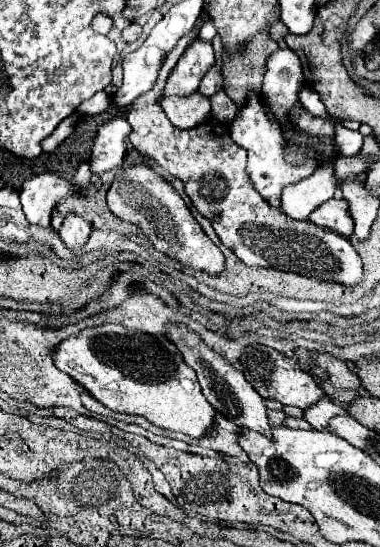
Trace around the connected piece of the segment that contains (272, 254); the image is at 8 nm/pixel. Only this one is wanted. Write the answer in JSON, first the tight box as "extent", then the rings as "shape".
{"extent":[127,87,363,287],"shape":[[[155,87],[133,101],[127,113],[127,121],[133,129],[129,141],[155,169],[171,173],[183,181],[193,207],[211,221],[225,247],[251,267],[275,267],[345,287],[361,283],[363,261],[347,239],[325,231],[311,221],[287,217],[281,209],[273,209],[253,189],[245,169],[247,153],[229,137],[227,125],[209,119],[199,127],[179,129],[167,119],[159,99],[161,89]]]}

